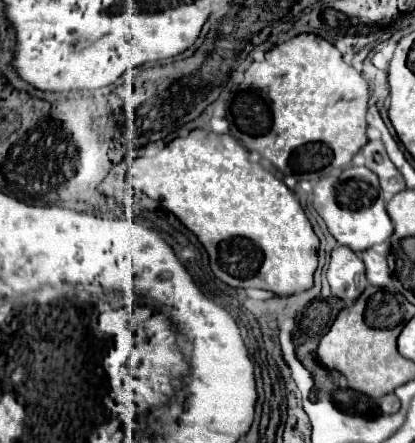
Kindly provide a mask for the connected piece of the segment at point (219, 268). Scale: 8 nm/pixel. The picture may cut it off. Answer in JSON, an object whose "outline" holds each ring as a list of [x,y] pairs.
{"outline":[[[195,129],[187,137],[177,137],[155,157],[135,159],[127,169],[127,183],[133,189],[147,193],[147,197],[157,199],[163,207],[177,215],[207,249],[215,277],[231,287],[259,287],[277,295],[293,295],[313,287],[319,237],[315,235],[293,191],[261,163],[251,163],[249,151],[231,135]]]}

